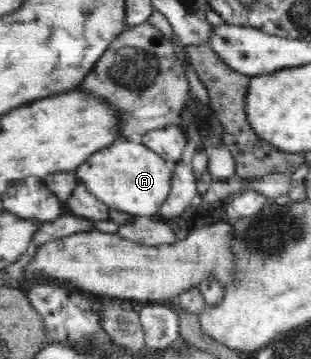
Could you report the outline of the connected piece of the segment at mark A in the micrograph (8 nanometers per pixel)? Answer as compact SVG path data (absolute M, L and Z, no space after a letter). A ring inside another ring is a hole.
M137 138L117 140L93 153L75 171L85 190L111 209L129 215L151 217L157 214L172 190L175 165L153 152Z

